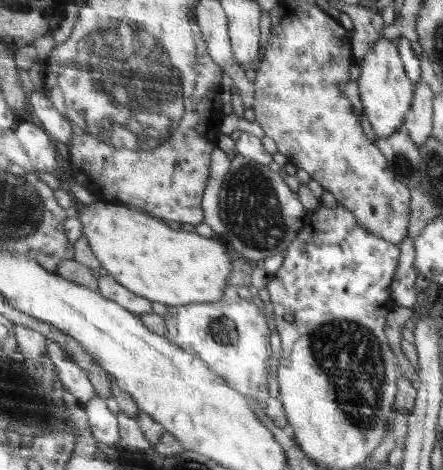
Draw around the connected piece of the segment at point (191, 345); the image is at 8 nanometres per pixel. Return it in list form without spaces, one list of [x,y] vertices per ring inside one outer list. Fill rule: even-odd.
[[[227,286],[225,294],[218,301],[210,303],[193,303],[188,305],[169,306],[163,317],[166,324],[164,336],[187,352],[194,353],[218,373],[231,388],[238,389],[247,398],[256,400],[261,410],[279,429],[285,429],[287,420],[281,404],[267,392],[267,362],[269,360],[269,328],[261,310],[251,302],[252,295],[246,286]],[[215,317],[231,318],[235,323],[238,340],[235,348],[222,345],[210,334],[209,323]]]

